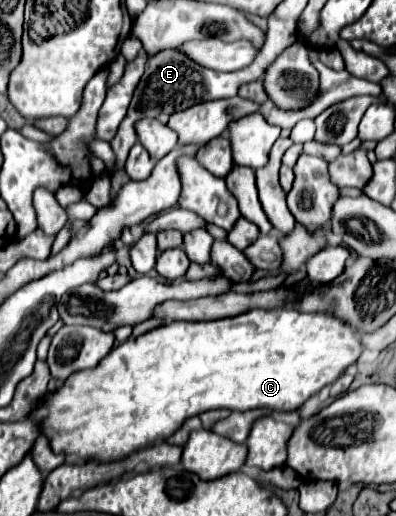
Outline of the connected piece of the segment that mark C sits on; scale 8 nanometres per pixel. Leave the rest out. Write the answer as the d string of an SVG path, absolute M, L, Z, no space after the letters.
M276 307L276 309L250 309L242 315L236 317L226 317L226 319L216 319L216 321L172 321L170 325L160 325L140 337L136 337L134 341L128 339L124 343L120 343L118 347L114 347L110 351L110 355L106 355L106 359L102 359L102 363L98 363L98 367L94 369L86 369L86 371L78 371L74 373L54 395L50 395L42 407L44 409L44 419L42 419L42 433L46 437L50 437L50 445L52 451L56 453L66 453L66 455L76 455L80 461L88 461L88 459L102 459L102 461L114 461L120 457L130 455L132 451L138 451L150 443L156 441L164 441L166 437L170 437L188 417L200 415L204 411L210 409L230 409L230 411L252 411L252 409L272 409L272 411L296 411L300 409L310 397L314 397L316 393L320 393L322 387L332 385L344 371L346 367L350 367L352 363L356 363L360 359L364 351L362 345L362 333L358 333L356 327L350 327L348 323L344 323L342 319L338 319L332 313L302 313L296 309L288 309L288 307Z

